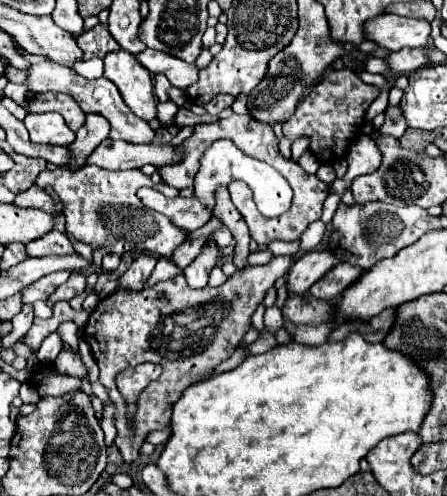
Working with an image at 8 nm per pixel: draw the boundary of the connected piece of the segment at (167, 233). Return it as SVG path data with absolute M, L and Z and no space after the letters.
M87 165L79 170L57 168L53 172L43 170L37 176L37 186L53 186L55 194L65 204L65 218L67 218L67 232L79 240L89 244L91 248L107 248L107 252L125 254L125 252L149 252L159 258L171 258L173 250L189 238L189 232L177 230L169 218L159 212L145 208L135 192L141 186L151 186L161 190L161 194L173 198L179 192L165 182L153 184L149 176L145 176L140 169L126 171L103 170L96 165Z

